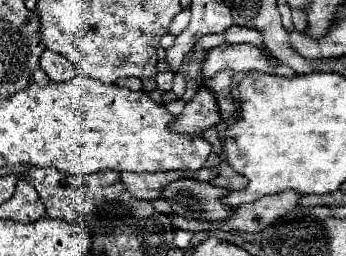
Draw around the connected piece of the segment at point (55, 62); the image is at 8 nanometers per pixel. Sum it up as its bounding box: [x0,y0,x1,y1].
[40,48,78,82]

